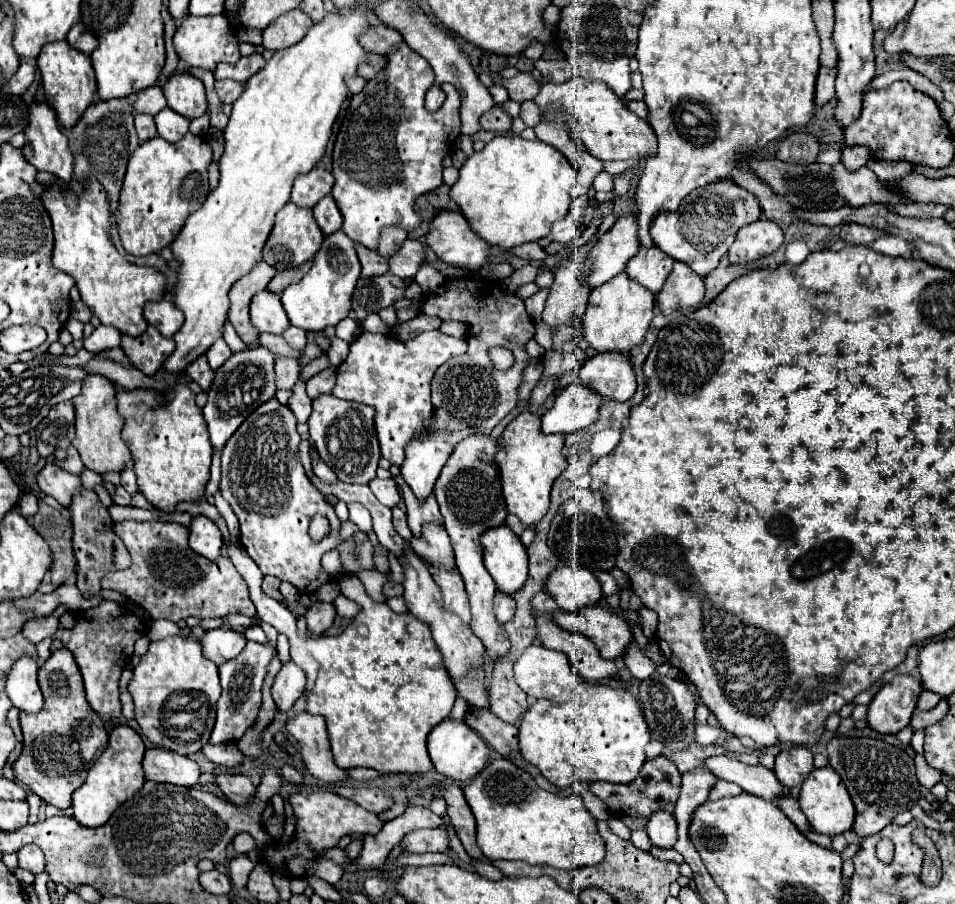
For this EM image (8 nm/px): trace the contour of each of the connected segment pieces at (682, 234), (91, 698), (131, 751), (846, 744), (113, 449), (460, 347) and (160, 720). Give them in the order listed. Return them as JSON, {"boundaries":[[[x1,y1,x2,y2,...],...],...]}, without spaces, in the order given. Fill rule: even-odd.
{"boundaries":[[[716,181,686,195,676,211,660,211,650,225,650,237,654,245,672,259,688,263,700,277,706,277,718,267,720,259,734,243,738,229,758,221,760,215,760,203,750,191,732,181]],[[102,601,98,607,78,613,74,627,62,631,60,641,66,649,70,649,76,659,84,677,88,703,96,713,112,715,112,719,122,717,118,699,118,679,124,671,128,657,134,653,134,643,142,635,146,635,144,621,114,601]],[[122,723,114,725,114,729,110,731,110,743,106,751,90,767,84,785,72,795,72,811,74,811,74,817,80,821,80,825,84,827,104,825,124,801,132,799,132,795,142,789,146,781,144,771,142,771,144,751,146,751,146,745,132,727,122,725]],[[834,737,828,743,828,761,830,767,842,777,856,805,852,831,858,837,868,837,882,831,900,811,910,811,920,799,914,759,886,741,872,737]],[[88,375,82,385,82,393,72,399,76,409,76,437,72,445,80,453,84,467,106,473,106,471,122,471,124,465,130,463,130,449,120,437,124,419,116,409,116,385,102,375]],[[426,331,410,341,398,341,382,333,360,333,350,343,348,359,338,367,338,379,332,395,344,401,356,401,374,407,376,435,382,457,394,465,404,461,406,443,420,431,426,431,432,419,430,381,438,365,450,357,466,353,466,338,448,337,440,331]],[[176,635,152,641,148,653,142,655,138,667,134,667,134,679,130,681,128,691,134,699,134,719,152,745,190,757,208,743,210,731,216,721,216,701,220,697,220,681,218,681,218,667,202,655,202,645,198,639,192,637,184,639]]]}

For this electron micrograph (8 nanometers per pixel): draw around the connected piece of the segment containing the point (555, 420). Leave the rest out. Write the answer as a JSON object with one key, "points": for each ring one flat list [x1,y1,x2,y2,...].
{"points":[[570,383,556,393,554,407,542,415,544,433,574,433,598,421,600,395,588,391,584,383]]}

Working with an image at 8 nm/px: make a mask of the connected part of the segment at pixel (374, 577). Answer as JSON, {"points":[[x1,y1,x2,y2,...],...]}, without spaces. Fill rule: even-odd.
{"points":[[362,571,360,575,358,575,358,579,362,581,362,585,366,587,366,593,374,599,374,601,378,601,378,603,386,603,386,597,384,597,384,593,382,593,382,585,386,583,386,577,382,575,382,573,378,573,378,571]]}

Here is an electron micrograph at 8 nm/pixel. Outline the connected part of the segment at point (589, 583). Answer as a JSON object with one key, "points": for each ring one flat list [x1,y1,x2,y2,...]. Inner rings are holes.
{"points":[[558,567,548,575,544,589,564,611,580,611,584,607,598,605,602,599,596,575,584,567]]}

